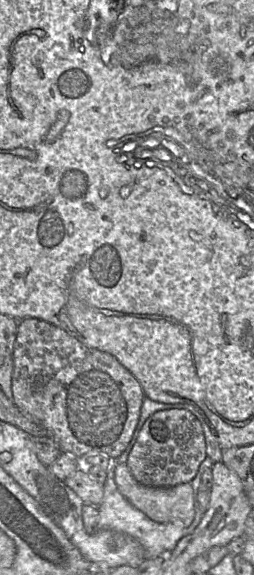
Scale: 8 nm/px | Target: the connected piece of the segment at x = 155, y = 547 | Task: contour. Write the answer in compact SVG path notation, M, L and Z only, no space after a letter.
M208 456L205 460L200 464L199 469L193 480L191 481L191 485L194 492L194 510L195 516L192 523L188 527L177 527L171 523L157 523L150 520L145 514L136 509L133 505L131 505L119 492L115 480L114 480L114 469L116 467L116 462L111 461L111 466L106 470L107 477L104 483L104 497L101 504L97 507L98 509L98 529L111 529L119 532L123 532L137 539L145 550L146 559L153 558L163 558L169 552L171 552L178 541L184 536L192 533L195 528L198 526L202 519L202 512L199 508L199 503L196 499L196 492L199 489L199 485L201 484L201 476L206 469L210 469L214 464Z

